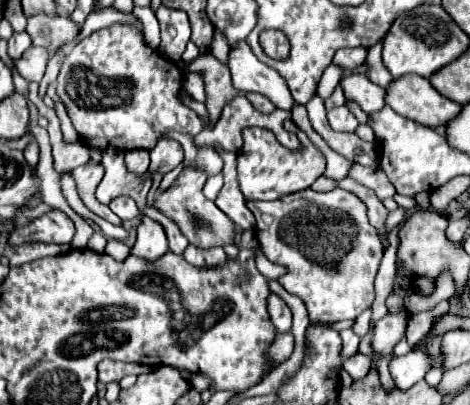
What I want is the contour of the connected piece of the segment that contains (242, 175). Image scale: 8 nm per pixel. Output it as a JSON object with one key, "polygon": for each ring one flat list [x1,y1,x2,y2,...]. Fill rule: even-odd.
{"polygon":[[285,120,285,128,297,134,297,138,303,144,303,152,291,152,283,148,269,130,263,128,243,130,243,148,237,154,237,180,245,200,277,200,283,194,311,188,311,184,325,174,327,162,321,150,307,138,307,134,293,120]]}

